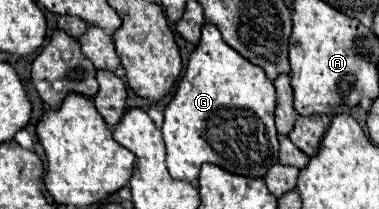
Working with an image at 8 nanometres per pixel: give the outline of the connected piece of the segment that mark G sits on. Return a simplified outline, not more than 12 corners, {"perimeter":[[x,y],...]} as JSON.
{"perimeter":[[205,22],[163,110],[167,170],[277,164],[275,88]]}

